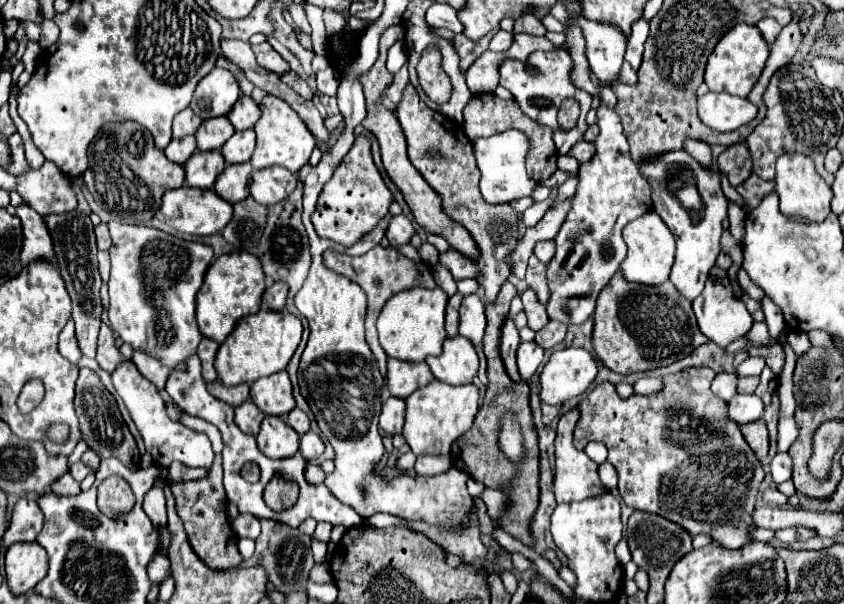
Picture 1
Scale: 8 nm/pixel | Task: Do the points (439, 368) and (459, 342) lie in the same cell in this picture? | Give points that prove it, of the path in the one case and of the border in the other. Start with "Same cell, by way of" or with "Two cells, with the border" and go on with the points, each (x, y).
Same cell, by way of (441, 374), (459, 365)

